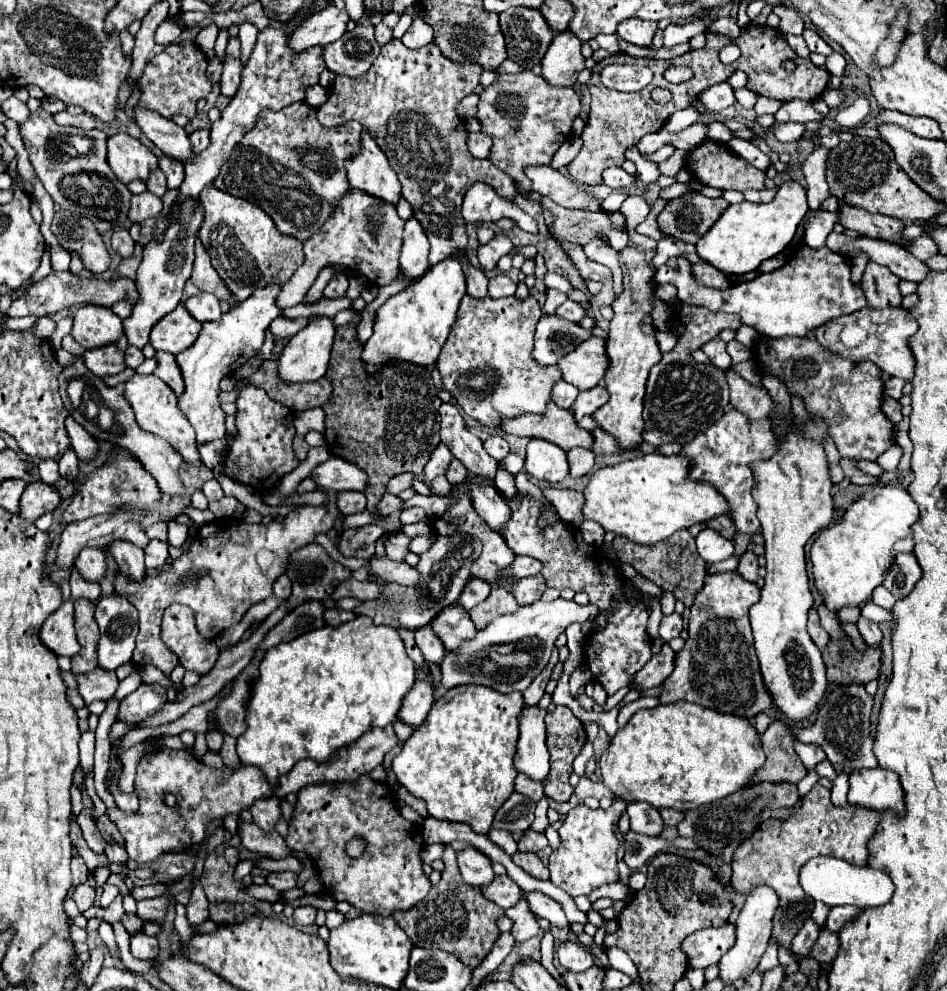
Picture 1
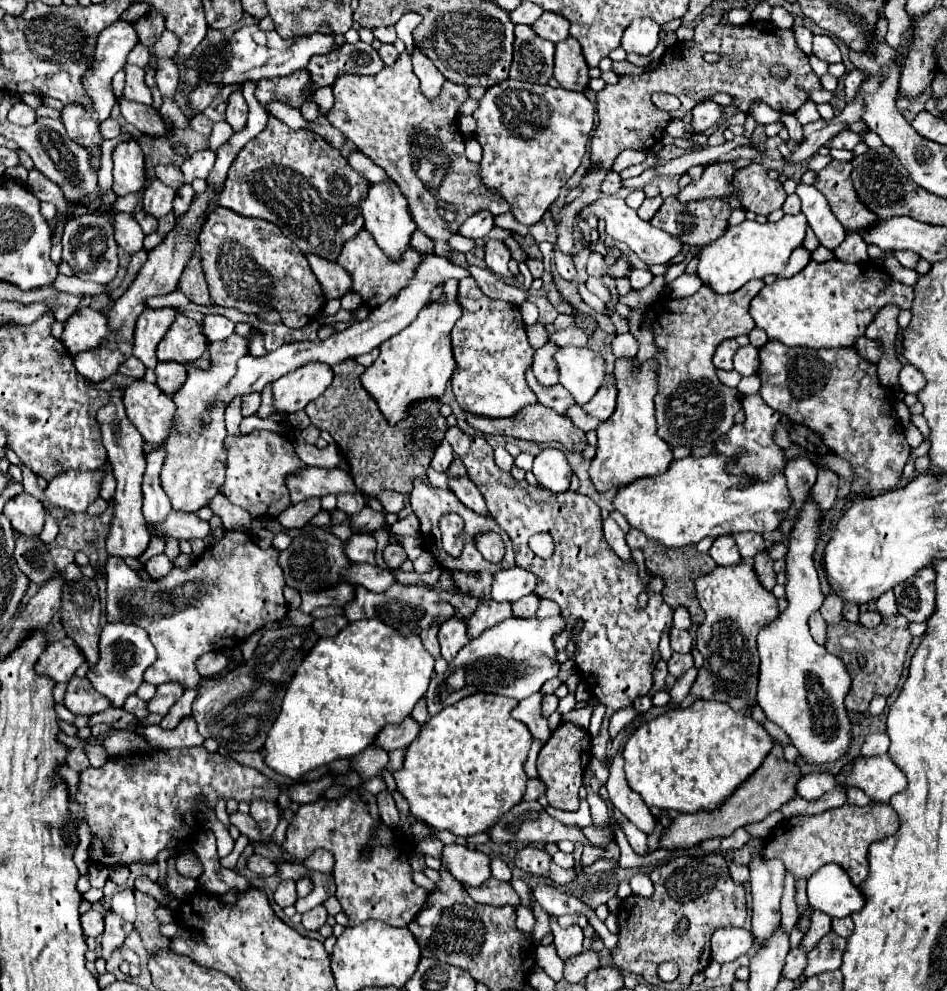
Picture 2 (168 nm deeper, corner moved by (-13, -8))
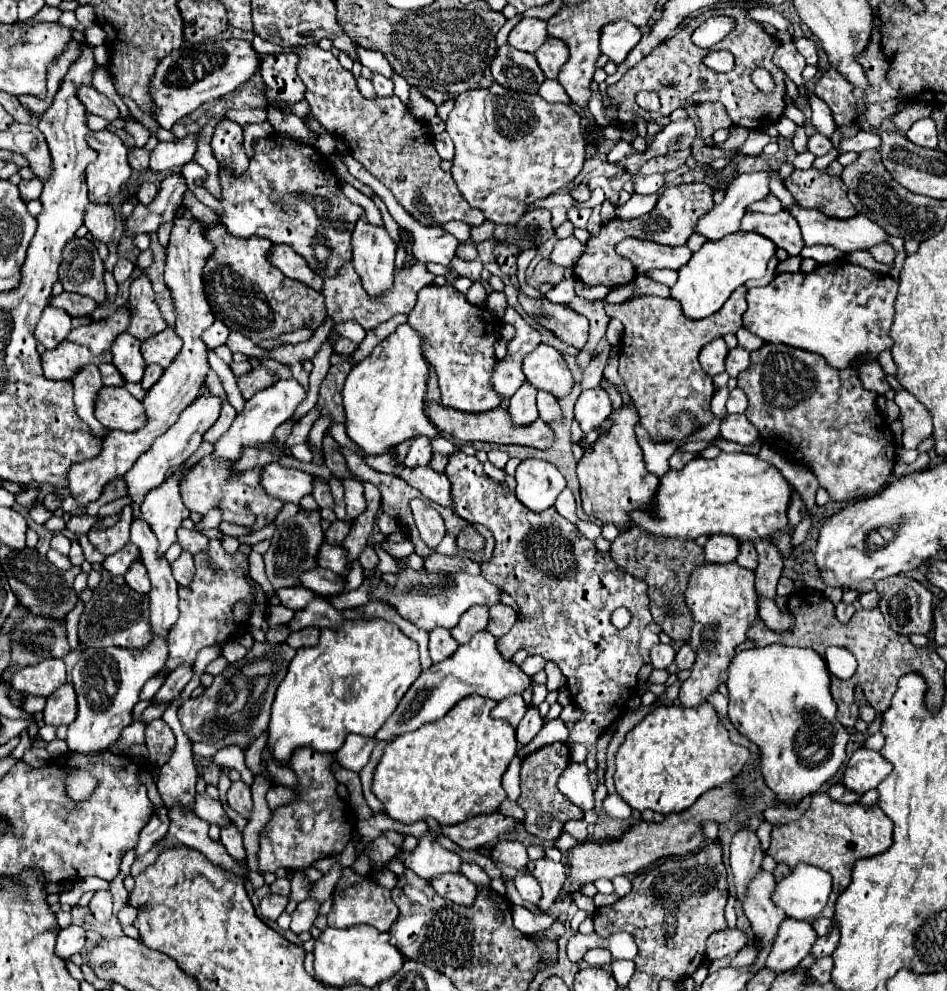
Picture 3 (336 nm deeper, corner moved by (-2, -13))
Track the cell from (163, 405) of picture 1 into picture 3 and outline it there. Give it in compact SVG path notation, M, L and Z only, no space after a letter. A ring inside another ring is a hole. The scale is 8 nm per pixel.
M102 387L96 397L96 419L108 431L138 431L146 423L144 407L126 387Z

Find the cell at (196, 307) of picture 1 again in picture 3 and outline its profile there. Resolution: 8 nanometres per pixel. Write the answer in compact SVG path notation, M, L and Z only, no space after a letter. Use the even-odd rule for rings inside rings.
M214 321L214 323L204 331L202 339L204 339L204 343L208 345L208 349L214 349L214 347L218 347L218 345L224 345L226 339L228 339L228 335L230 335L230 329L228 329L224 323Z

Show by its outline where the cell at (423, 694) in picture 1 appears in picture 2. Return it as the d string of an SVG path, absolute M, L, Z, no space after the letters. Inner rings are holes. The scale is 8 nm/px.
M407 716L403 722L399 724L391 724L391 726L385 726L381 732L379 732L379 738L375 740L377 746L385 748L385 750L397 750L397 748L407 748L421 732L421 724Z

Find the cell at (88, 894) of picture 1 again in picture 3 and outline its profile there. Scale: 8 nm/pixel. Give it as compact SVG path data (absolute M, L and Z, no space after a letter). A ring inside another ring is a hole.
M70 925L70 927L60 929L54 951L56 951L56 955L58 955L60 959L68 961L72 955L76 955L76 953L82 951L84 943L86 943L84 929L82 929L82 927L74 927L74 925Z

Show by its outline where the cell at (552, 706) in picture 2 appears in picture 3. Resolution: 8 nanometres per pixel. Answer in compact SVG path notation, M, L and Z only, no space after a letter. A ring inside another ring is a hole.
M530 707L524 715L524 719L520 721L520 725L516 727L516 739L520 745L528 745L536 735L538 731L542 729L542 717L538 715L538 709L536 707Z

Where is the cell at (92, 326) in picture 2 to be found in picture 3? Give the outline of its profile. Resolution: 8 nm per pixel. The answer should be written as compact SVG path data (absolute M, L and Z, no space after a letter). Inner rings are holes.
M48 305L36 323L36 341L46 349L56 347L72 331L72 319L64 309Z

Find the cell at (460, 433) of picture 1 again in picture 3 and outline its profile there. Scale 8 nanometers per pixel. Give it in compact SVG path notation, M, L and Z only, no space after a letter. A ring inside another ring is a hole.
M458 451L448 461L446 477L452 483L454 513L472 525L480 523L488 527L494 535L496 545L492 551L492 559L482 561L480 565L482 577L490 583L496 583L496 587L514 597L520 607L520 617L514 627L498 639L500 655L512 659L518 649L526 649L528 655L540 655L560 667L562 675L566 677L566 687L574 705L580 707L584 713L584 717L576 721L570 729L570 741L578 741L588 749L586 765L590 771L594 771L596 741L626 711L626 701L636 693L638 669L648 663L650 647L658 643L660 627L654 623L648 609L646 583L620 569L608 553L600 553L594 547L594 541L586 539L574 523L560 517L554 507L540 513L528 511L528 507L524 507L516 499L514 491L484 473L482 463L476 457L468 457ZM618 607L626 607L632 613L632 621L626 629L616 629L610 621L612 611Z

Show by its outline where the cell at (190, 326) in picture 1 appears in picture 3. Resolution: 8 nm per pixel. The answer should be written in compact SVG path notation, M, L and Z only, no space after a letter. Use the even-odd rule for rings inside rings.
M164 329L162 333L146 339L142 343L142 357L146 363L158 363L164 369L174 361L174 357L182 349L182 339L174 333L174 329Z

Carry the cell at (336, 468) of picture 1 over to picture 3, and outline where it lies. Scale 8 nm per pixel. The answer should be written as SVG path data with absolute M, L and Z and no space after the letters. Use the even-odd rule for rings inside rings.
M270 463L262 469L260 483L268 495L278 497L284 503L298 505L304 495L312 493L312 475L298 469L282 467L278 463Z

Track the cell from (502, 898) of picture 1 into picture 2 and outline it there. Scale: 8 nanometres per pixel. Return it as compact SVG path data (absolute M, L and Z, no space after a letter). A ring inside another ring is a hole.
M491 878L489 882L485 882L483 886L465 886L467 892L471 894L471 898L479 904L489 904L489 906L519 906L519 894L513 890L513 886L509 882L501 882Z

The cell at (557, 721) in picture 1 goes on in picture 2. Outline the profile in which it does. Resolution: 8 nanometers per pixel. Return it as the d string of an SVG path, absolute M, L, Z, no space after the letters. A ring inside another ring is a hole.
M561 724L553 734L547 746L541 748L537 758L539 778L547 784L547 800L553 808L571 810L579 808L579 786L583 784L583 772L591 760L591 736L587 730L581 730L575 724Z

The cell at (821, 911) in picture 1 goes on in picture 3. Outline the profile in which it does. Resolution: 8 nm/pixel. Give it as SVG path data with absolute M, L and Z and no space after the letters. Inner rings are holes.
M786 919L780 925L780 931L774 939L772 951L766 959L768 971L790 971L794 969L812 949L812 943L818 939L816 931L808 921Z

